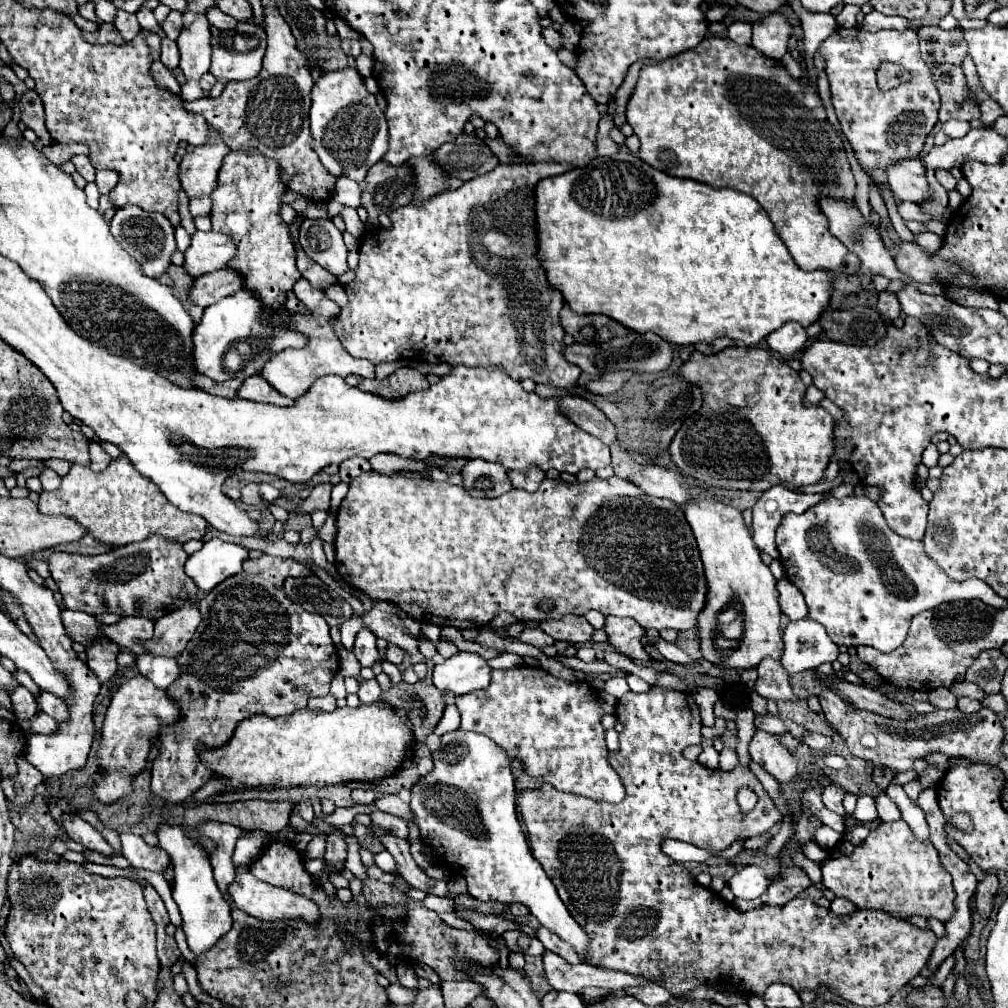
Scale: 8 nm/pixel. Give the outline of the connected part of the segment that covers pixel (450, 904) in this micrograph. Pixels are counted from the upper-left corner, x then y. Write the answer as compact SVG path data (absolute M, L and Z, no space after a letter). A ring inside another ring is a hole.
M428 894L423 904L430 910L436 911L437 913L450 913L455 909L453 898L438 897Z

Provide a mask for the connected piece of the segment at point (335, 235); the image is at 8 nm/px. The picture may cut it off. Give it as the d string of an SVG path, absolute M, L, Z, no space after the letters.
M303 220L299 244L313 262L333 276L341 276L349 268L343 236L331 220Z

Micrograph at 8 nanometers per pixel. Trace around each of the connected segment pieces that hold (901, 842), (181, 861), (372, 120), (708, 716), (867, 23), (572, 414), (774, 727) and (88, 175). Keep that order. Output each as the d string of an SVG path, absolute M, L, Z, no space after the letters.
M903 820L887 822L869 832L853 854L829 858L821 864L823 886L843 896L859 910L883 910L895 918L923 916L947 922L955 912L955 890L931 842L919 842Z
M161 820L157 826L157 836L159 836L159 846L171 856L175 864L173 898L183 916L183 932L187 936L187 944L195 952L195 956L201 956L223 934L231 930L231 906L225 902L223 894L217 888L217 882L213 878L213 868L209 864L205 850L191 836L187 836L183 824L169 824L167 820Z
M347 66L343 70L327 72L315 82L311 90L311 134L315 140L313 148L321 164L337 178L347 176L355 182L361 182L367 170L383 158L383 154L387 152L387 120L377 106L377 98L367 90L365 78L355 68Z
M695 688L692 696L697 705L702 719L702 724L706 727L713 727L715 724L715 715L713 707L719 700L718 693L711 688Z
M876 10L866 14L861 27L869 32L877 32L883 29L895 29L899 31L911 29L912 21L899 16L885 16Z
M565 396L561 398L561 410L573 424L581 430L597 436L603 444L611 446L617 440L617 430L609 418L585 396Z
M762 717L761 730L771 734L783 734L788 731L783 722L777 717Z
M73 156L73 164L77 168L77 172L87 180L87 182L95 182L95 168L91 166L89 158L87 156Z

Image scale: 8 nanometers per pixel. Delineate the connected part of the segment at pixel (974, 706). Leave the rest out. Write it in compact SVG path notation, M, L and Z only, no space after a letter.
M959 698L957 708L959 708L961 712L965 712L965 714L971 714L971 712L981 710L983 706L981 706L981 702L979 702L979 700L973 700L973 698Z

